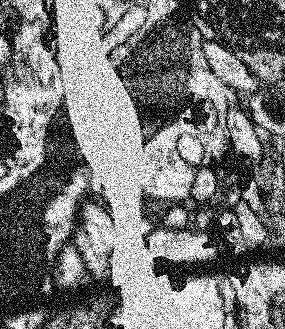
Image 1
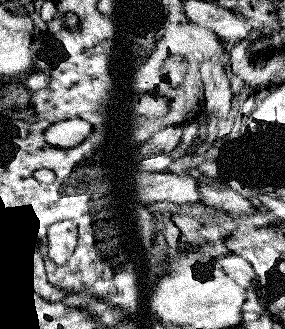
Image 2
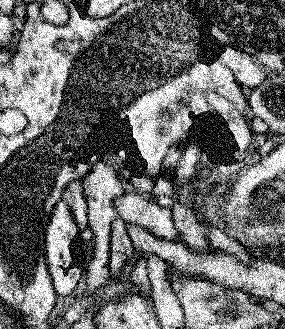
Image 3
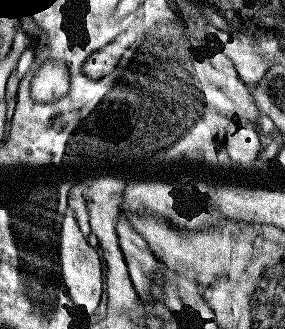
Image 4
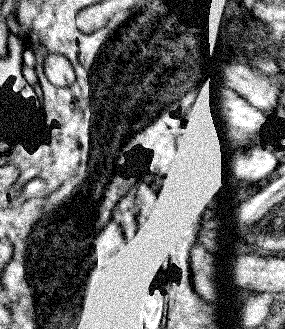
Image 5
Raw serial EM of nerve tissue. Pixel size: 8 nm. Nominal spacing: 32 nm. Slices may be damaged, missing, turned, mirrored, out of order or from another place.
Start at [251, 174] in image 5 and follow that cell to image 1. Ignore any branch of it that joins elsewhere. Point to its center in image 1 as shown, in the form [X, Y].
[239, 125]

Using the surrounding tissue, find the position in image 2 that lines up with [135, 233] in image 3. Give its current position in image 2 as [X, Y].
[153, 207]

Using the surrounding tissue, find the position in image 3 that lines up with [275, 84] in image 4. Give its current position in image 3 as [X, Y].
[274, 91]

